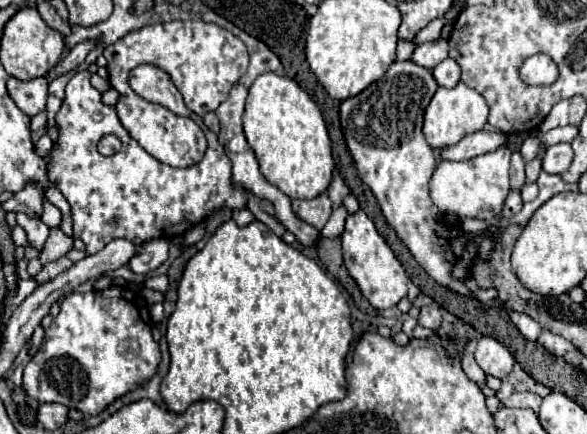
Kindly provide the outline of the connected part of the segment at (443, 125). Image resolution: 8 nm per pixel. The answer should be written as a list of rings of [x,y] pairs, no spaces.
[[[458,83],[452,89],[438,87],[438,91],[434,93],[430,105],[426,107],[424,129],[422,131],[424,131],[426,141],[434,149],[444,149],[446,145],[458,143],[464,135],[480,131],[486,125],[486,119],[488,119],[488,103],[484,101],[484,97],[478,91],[474,91],[474,89]]]

